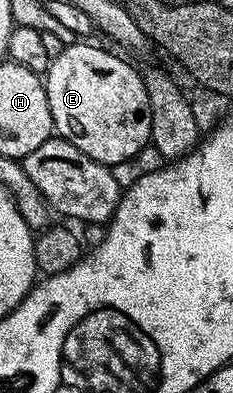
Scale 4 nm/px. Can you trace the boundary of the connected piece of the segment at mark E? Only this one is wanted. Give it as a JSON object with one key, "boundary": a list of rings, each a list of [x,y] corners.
{"boundary":[[[92,43],[65,45],[62,55],[51,58],[48,72],[43,78],[46,87],[46,99],[50,103],[52,128],[64,140],[74,143],[82,155],[90,155],[98,163],[117,167],[123,161],[136,157],[145,148],[149,148],[152,132],[150,131],[150,99],[146,95],[144,78],[141,70],[135,69],[128,61],[119,57],[119,52],[111,53],[108,49],[99,49]]]}

